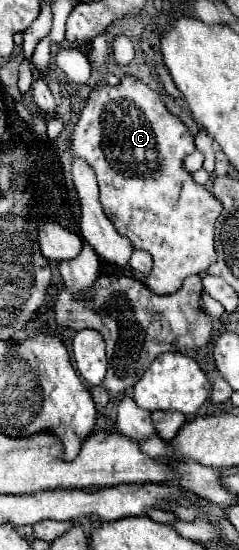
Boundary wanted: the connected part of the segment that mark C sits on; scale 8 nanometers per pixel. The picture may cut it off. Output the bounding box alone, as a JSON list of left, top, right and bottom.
[71,74,223,294]

